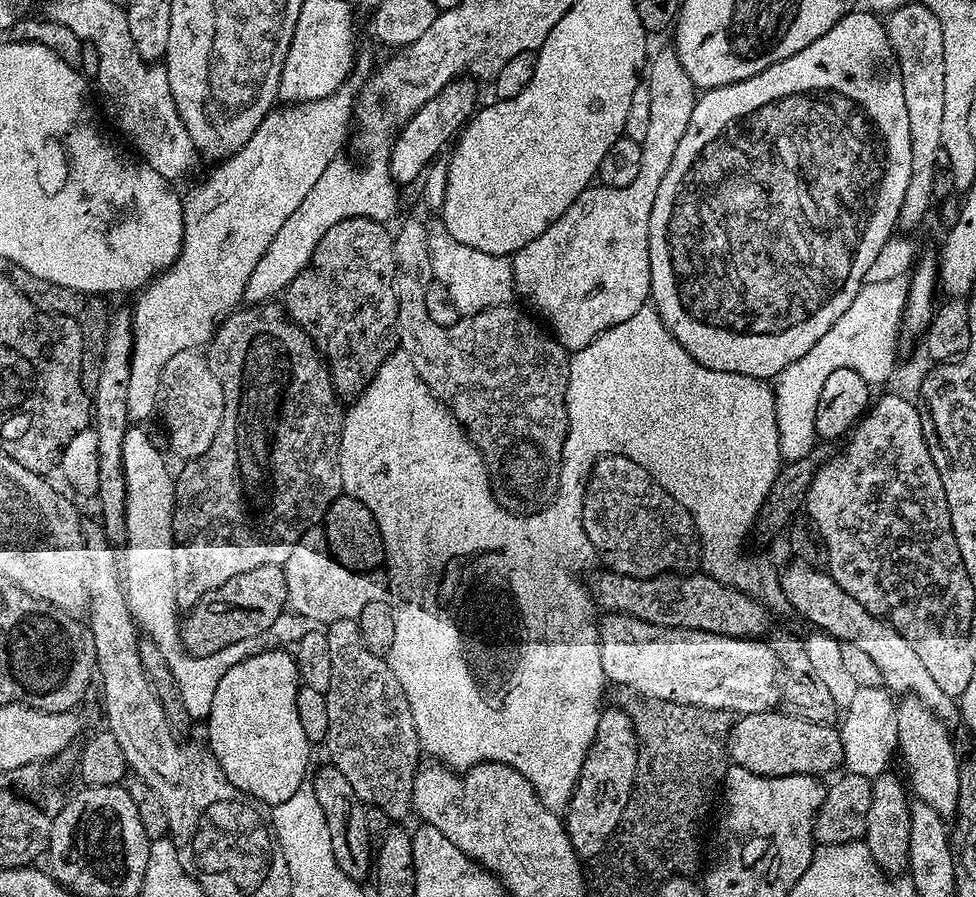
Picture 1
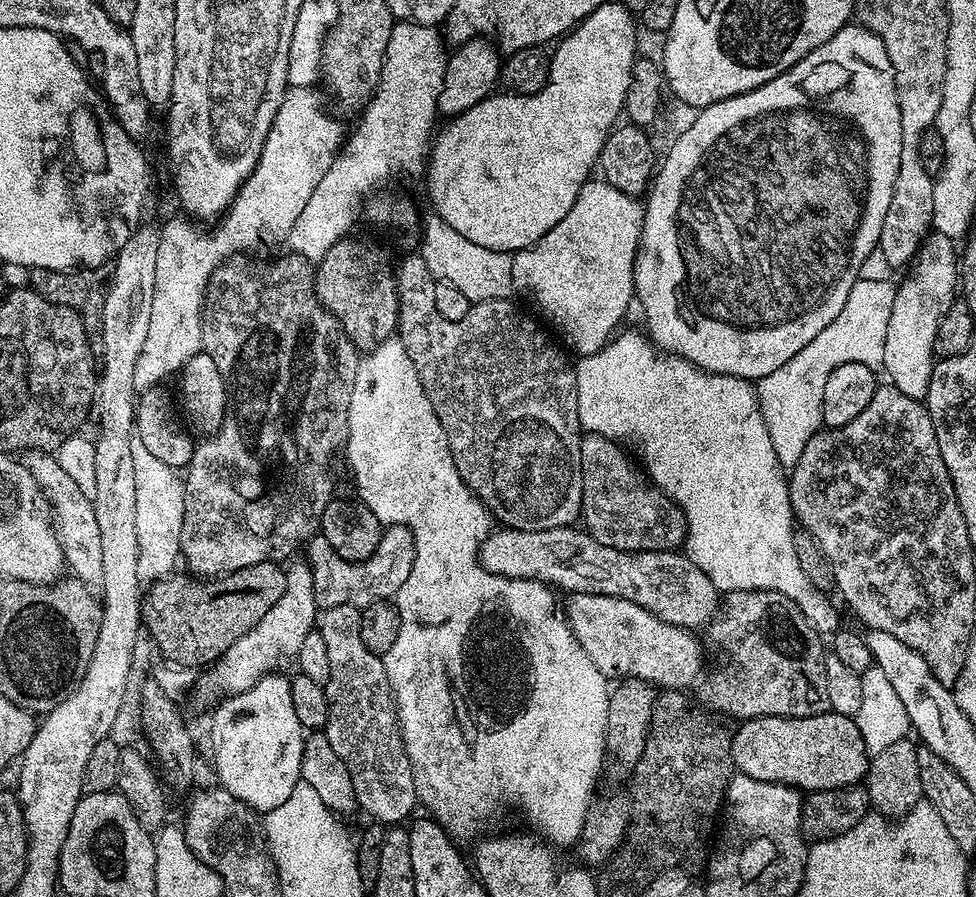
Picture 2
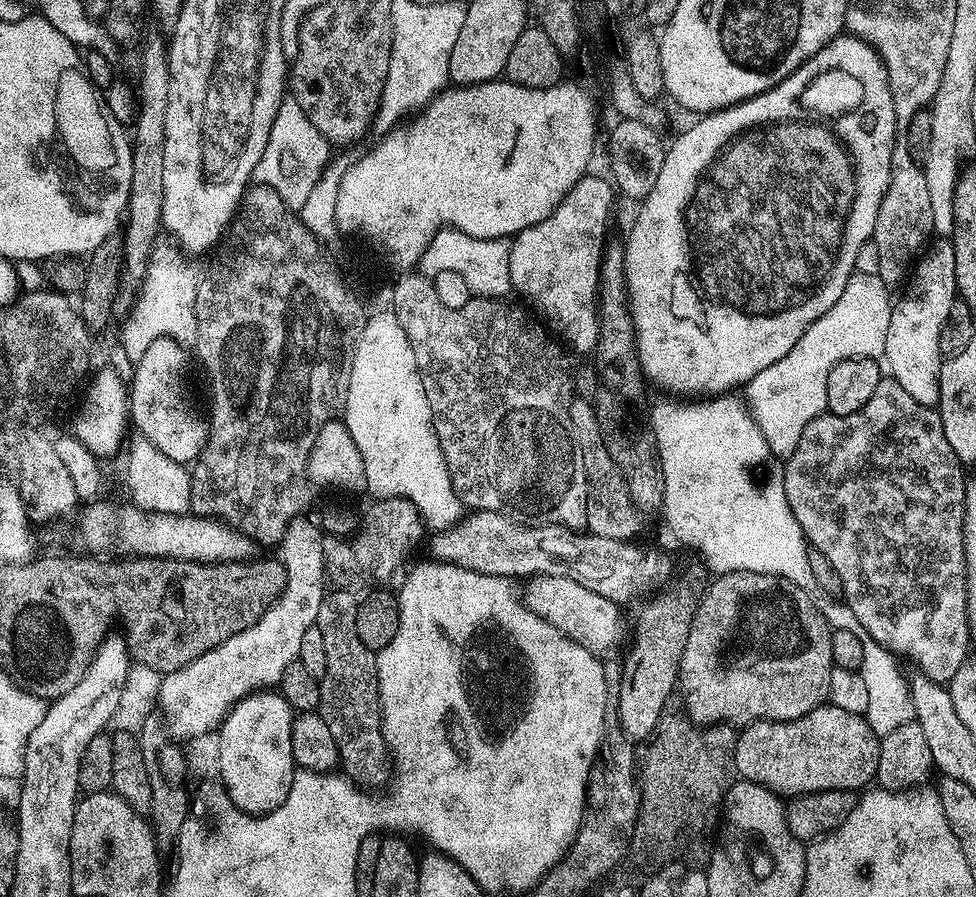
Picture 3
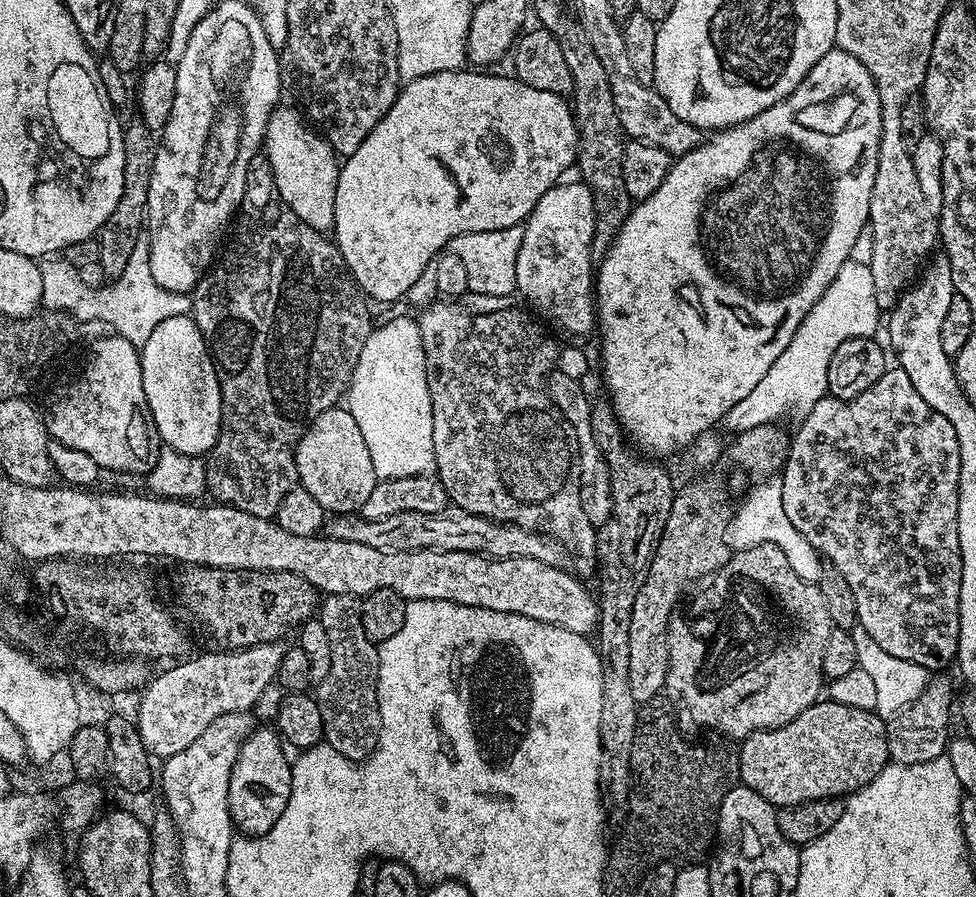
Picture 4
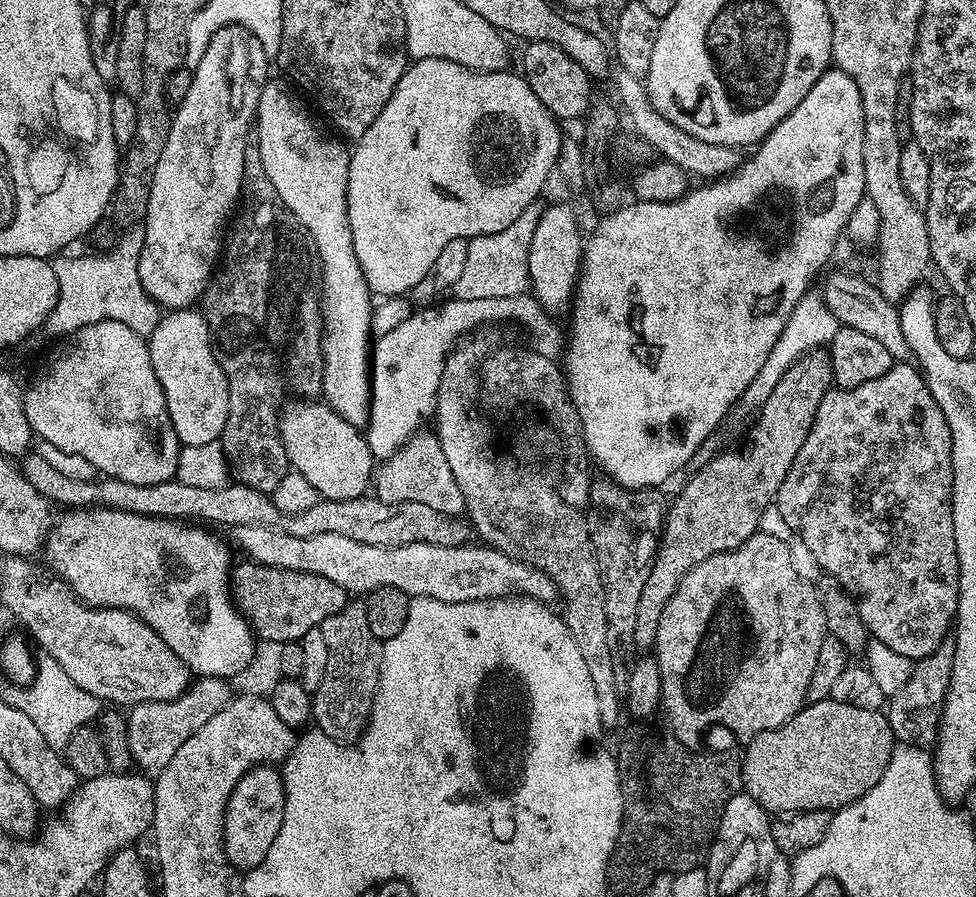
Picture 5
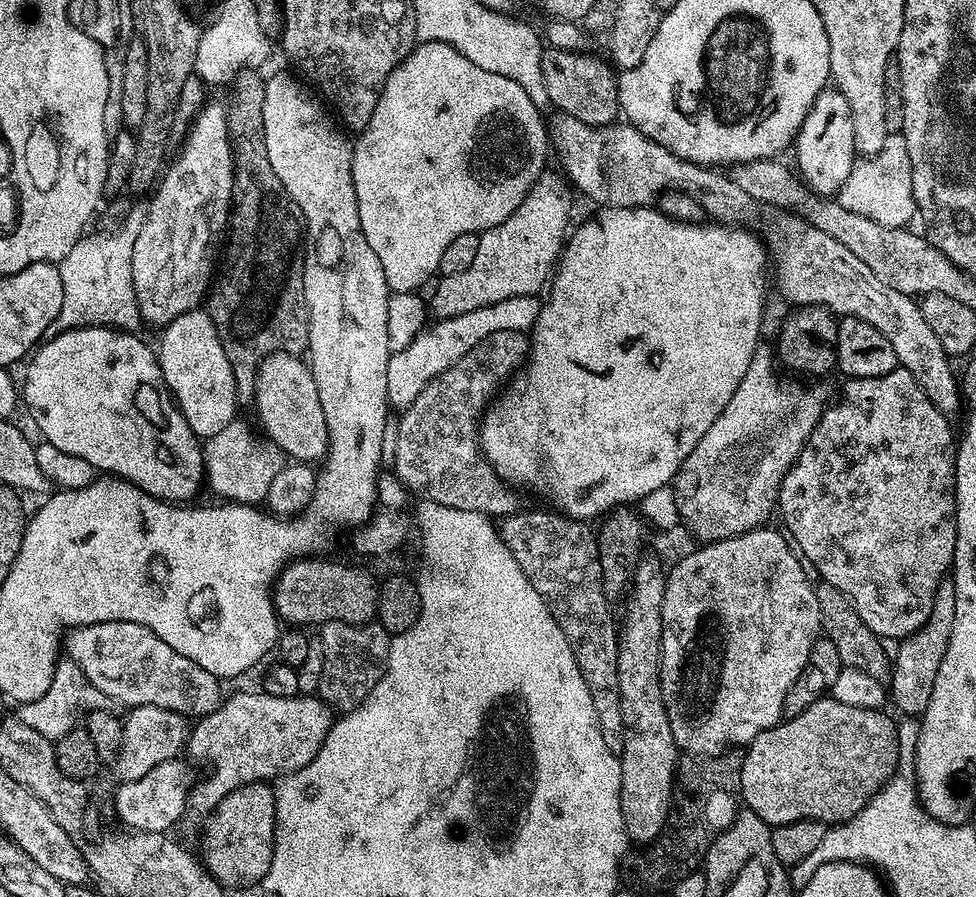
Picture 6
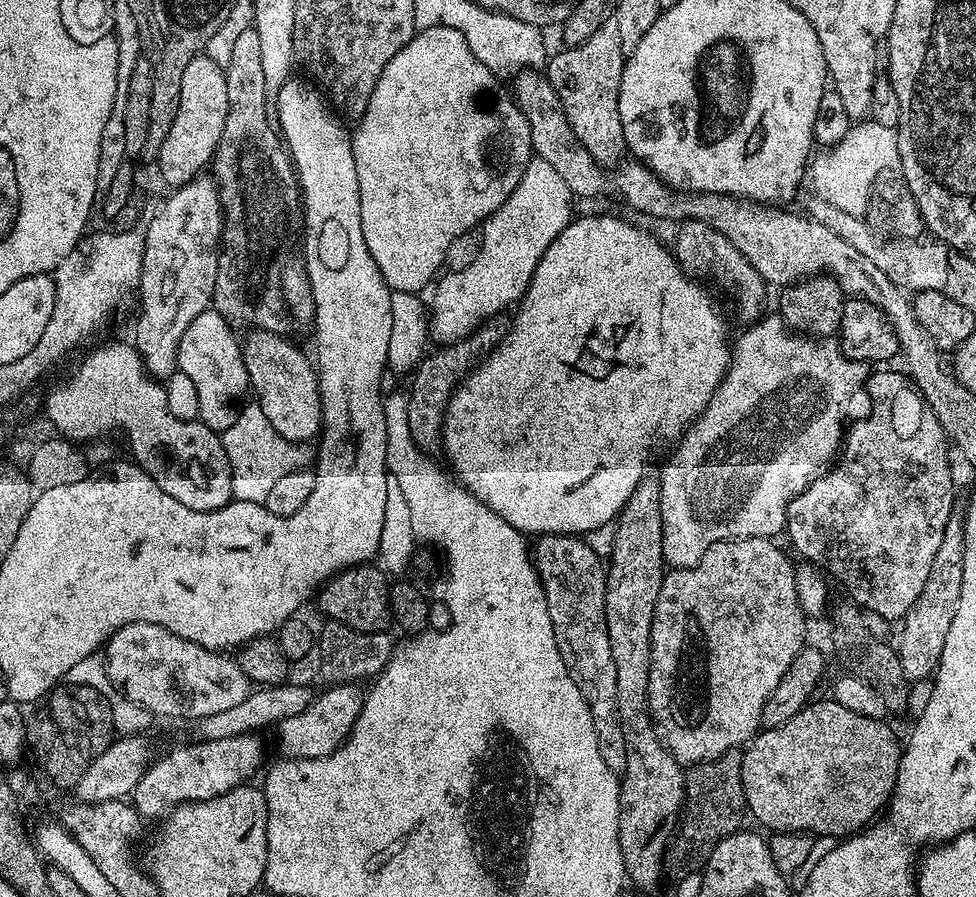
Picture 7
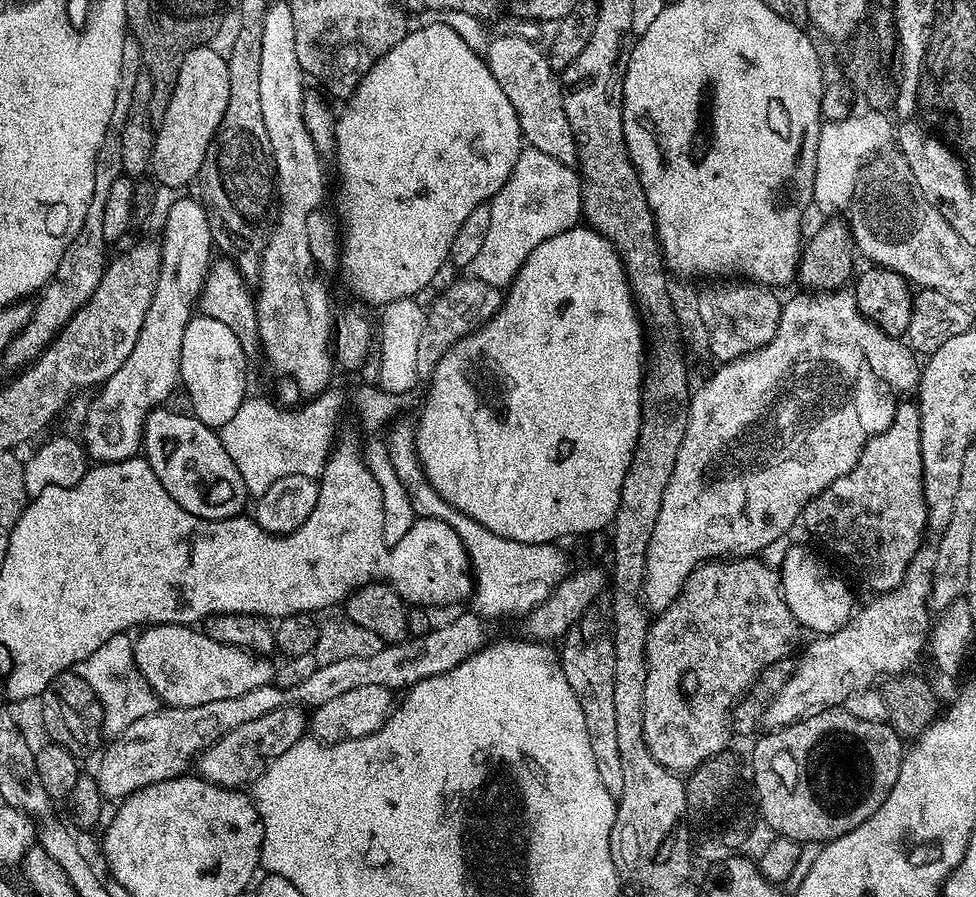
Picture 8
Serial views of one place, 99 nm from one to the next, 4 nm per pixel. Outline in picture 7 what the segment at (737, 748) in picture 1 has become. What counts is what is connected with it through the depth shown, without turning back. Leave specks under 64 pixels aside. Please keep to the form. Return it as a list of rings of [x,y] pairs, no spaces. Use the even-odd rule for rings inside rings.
[[[831,698],[817,699],[810,702],[794,718],[790,718],[777,728],[764,728],[752,737],[750,743],[743,749],[744,761],[742,762],[742,786],[744,787],[744,802],[747,811],[760,824],[768,827],[769,833],[773,832],[806,832],[813,837],[834,836],[847,838],[861,830],[867,829],[881,815],[882,809],[892,799],[892,791],[896,788],[896,779],[900,769],[901,741],[896,741],[892,728],[884,720],[866,718],[862,714],[854,714],[854,710],[846,710],[846,706],[838,706],[838,702]]]

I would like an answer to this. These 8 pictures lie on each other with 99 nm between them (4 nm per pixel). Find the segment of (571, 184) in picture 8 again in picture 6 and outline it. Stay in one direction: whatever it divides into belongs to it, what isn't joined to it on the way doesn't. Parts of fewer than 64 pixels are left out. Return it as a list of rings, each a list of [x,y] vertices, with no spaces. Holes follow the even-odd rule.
[[[548,170],[543,176],[539,176],[534,186],[530,186],[526,198],[522,198],[522,206],[518,206],[518,210],[514,210],[514,214],[510,214],[506,222],[479,233],[478,254],[474,257],[474,263],[468,269],[462,270],[462,274],[440,276],[435,281],[436,289],[432,292],[432,300],[430,298],[431,315],[437,321],[449,319],[454,315],[494,306],[494,302],[518,298],[519,295],[536,296],[542,293],[540,291],[543,288],[545,291],[570,232],[568,215],[572,212],[572,196],[574,197],[573,189],[563,175],[555,176],[552,170]]]

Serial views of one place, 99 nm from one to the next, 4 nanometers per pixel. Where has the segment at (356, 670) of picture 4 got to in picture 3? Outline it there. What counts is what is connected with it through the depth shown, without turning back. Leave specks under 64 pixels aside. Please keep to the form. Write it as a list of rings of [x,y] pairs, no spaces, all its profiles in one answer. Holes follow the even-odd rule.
[[[329,591],[324,597],[322,606],[318,606],[316,626],[322,630],[322,639],[326,645],[326,674],[320,679],[321,718],[330,726],[330,734],[334,734],[334,742],[340,755],[339,767],[343,775],[353,784],[365,789],[376,790],[379,784],[387,785],[390,780],[390,749],[384,741],[384,731],[380,721],[380,683],[376,669],[376,653],[370,651],[358,638],[358,606],[360,600],[352,592]]]

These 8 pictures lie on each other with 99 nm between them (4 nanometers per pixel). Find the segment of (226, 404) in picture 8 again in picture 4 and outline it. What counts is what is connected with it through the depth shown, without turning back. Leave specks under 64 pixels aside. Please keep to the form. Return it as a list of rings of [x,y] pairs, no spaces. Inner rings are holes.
[[[191,315],[171,316],[166,322],[154,326],[150,338],[140,348],[142,366],[142,390],[146,390],[146,402],[152,415],[154,426],[161,441],[167,447],[178,450],[178,454],[207,457],[218,442],[220,423],[222,422],[222,394],[216,373],[216,365],[208,352],[208,343],[198,330]]]

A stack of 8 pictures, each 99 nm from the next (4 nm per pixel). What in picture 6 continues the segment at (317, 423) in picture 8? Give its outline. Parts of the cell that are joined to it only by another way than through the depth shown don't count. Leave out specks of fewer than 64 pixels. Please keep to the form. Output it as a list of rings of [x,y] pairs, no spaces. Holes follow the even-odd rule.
[[[237,418],[226,426],[226,430],[218,430],[218,434],[207,437],[203,441],[204,474],[207,487],[217,492],[219,499],[233,504],[251,504],[260,506],[270,494],[270,482],[278,475],[286,463],[286,457],[280,447],[271,440],[256,440],[256,436]]]

